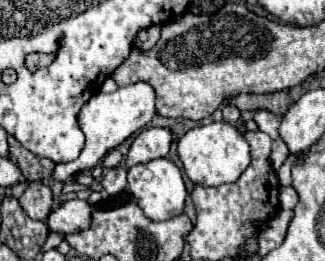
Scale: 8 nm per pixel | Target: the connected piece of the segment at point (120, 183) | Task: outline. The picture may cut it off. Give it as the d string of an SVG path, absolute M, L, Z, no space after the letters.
M118 165L114 169L106 169L100 183L108 191L108 195L122 193L126 189L126 185L128 185L128 181L126 181L126 167Z

